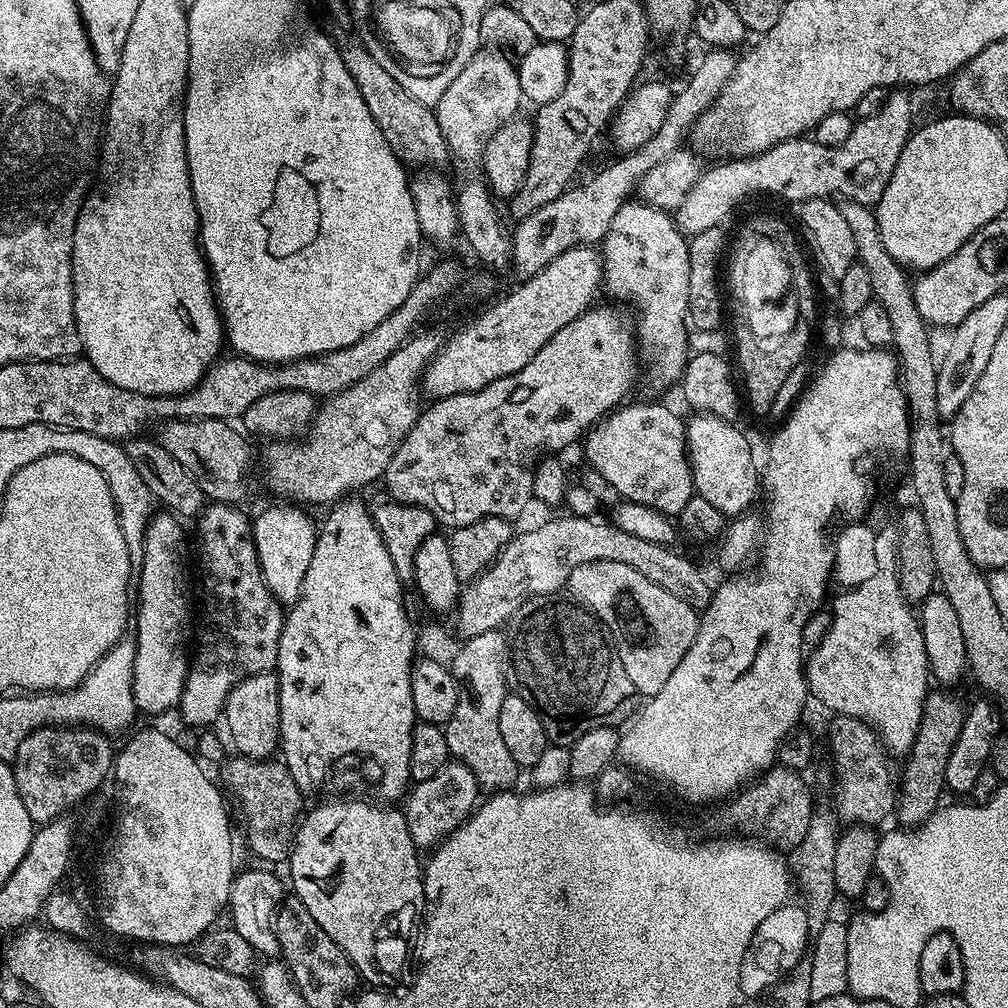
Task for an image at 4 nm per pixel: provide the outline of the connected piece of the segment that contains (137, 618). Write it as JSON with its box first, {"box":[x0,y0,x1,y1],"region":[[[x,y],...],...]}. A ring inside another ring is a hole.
{"box":[132,510,190,716],"region":[[[160,510],[153,515],[148,522],[148,529],[144,535],[144,553],[138,557],[138,584],[140,580],[140,601],[134,604],[134,628],[136,624],[136,633],[134,639],[136,641],[136,652],[134,653],[134,662],[132,663],[132,693],[136,702],[137,709],[141,713],[149,712],[150,715],[156,716],[159,712],[168,712],[179,705],[182,698],[182,686],[186,682],[186,674],[188,673],[188,661],[190,659],[190,640],[188,644],[188,636],[184,633],[184,627],[188,624],[188,588],[184,585],[184,532],[180,529],[181,521],[177,519],[171,511]]]}

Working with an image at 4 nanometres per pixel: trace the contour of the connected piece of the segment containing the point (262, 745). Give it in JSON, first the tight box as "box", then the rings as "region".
{"box":[223,671,280,760],"region":[[[275,671],[254,674],[230,690],[224,707],[223,723],[228,723],[235,751],[252,760],[269,759],[280,746],[280,677]]]}

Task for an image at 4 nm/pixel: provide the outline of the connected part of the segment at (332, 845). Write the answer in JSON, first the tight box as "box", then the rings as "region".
{"box":[286,798,424,984],"region":[[[328,798],[325,804],[320,804],[317,808],[309,807],[303,813],[302,819],[296,826],[296,835],[292,842],[292,850],[286,861],[288,872],[292,875],[292,884],[290,880],[291,891],[302,902],[302,906],[306,906],[306,910],[310,910],[311,916],[314,917],[314,922],[318,922],[318,926],[322,926],[322,930],[326,930],[326,934],[330,934],[330,938],[334,938],[334,942],[338,942],[338,946],[348,955],[350,962],[356,968],[357,973],[361,977],[364,976],[372,984],[392,984],[401,979],[404,967],[408,964],[408,952],[404,948],[396,948],[392,952],[392,948],[386,941],[391,938],[392,932],[384,923],[391,916],[396,916],[411,900],[417,902],[424,899],[424,877],[422,875],[422,856],[418,851],[416,844],[410,838],[410,830],[406,826],[406,818],[403,811],[396,806],[385,806],[380,802],[368,800],[348,800],[352,798]]]}

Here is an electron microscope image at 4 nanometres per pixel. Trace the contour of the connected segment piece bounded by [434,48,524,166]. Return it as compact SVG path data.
M482 48L477 52L484 56L484 84L476 84L476 88L472 88L472 84L468 84L468 88L460 88L460 77L457 76L454 78L454 82L450 82L450 86L446 88L439 102L434 105L438 124L442 127L442 134L446 138L451 157L466 166L481 163L489 137L493 136L502 125L511 123L515 119L516 110L519 108L520 102L523 103L524 100L515 63L510 62L504 56L506 54L498 48Z

